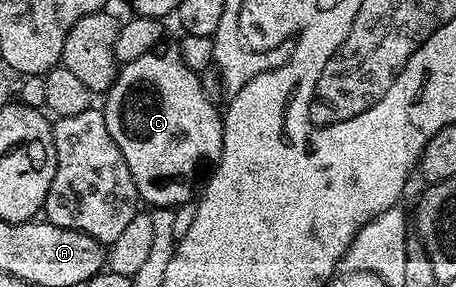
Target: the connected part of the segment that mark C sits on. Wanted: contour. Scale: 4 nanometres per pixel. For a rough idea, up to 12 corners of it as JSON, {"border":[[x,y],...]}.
{"border":[[176,47],[122,65],[102,114],[139,198],[174,209],[222,154]]}

